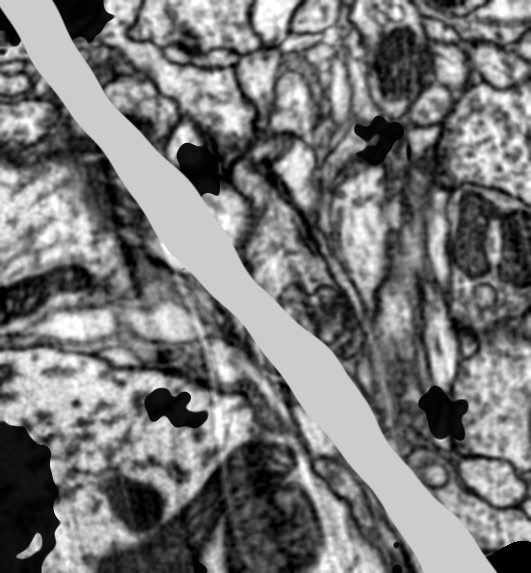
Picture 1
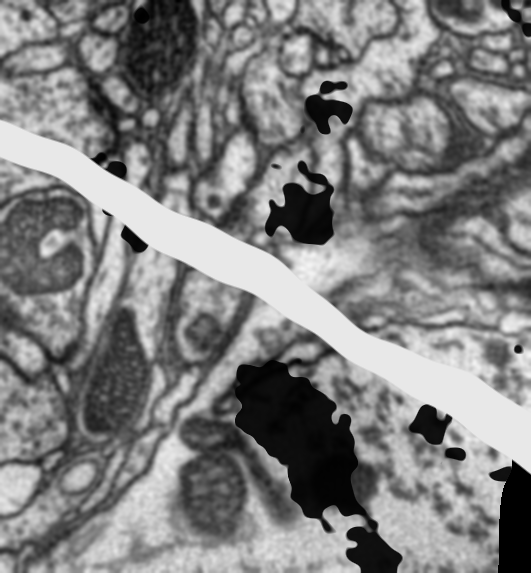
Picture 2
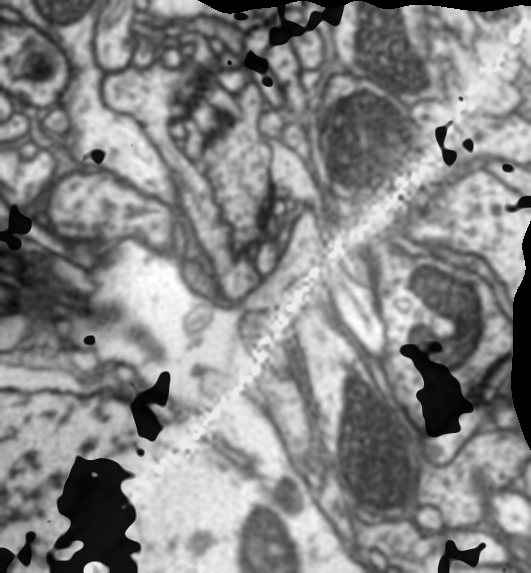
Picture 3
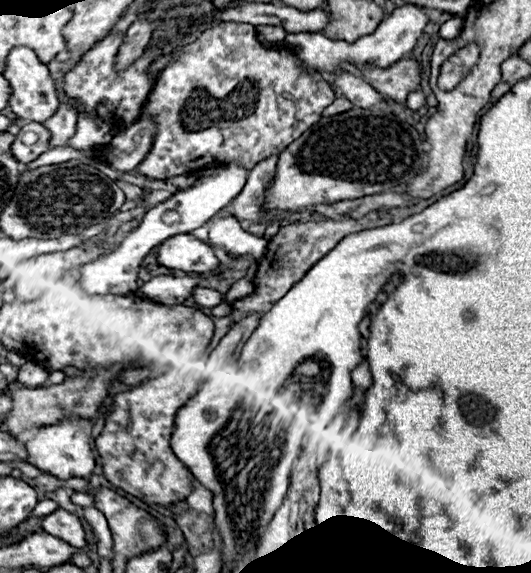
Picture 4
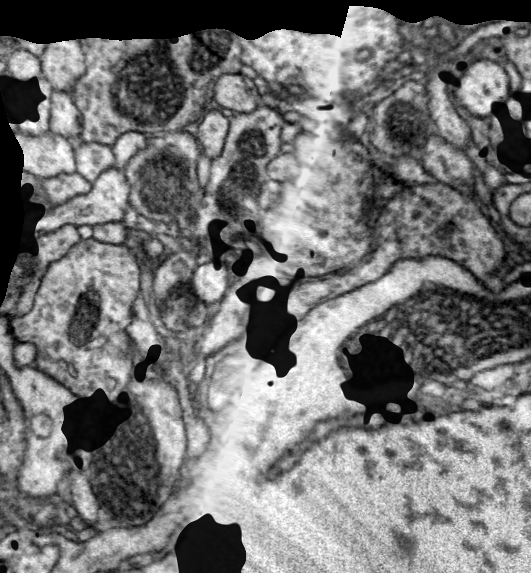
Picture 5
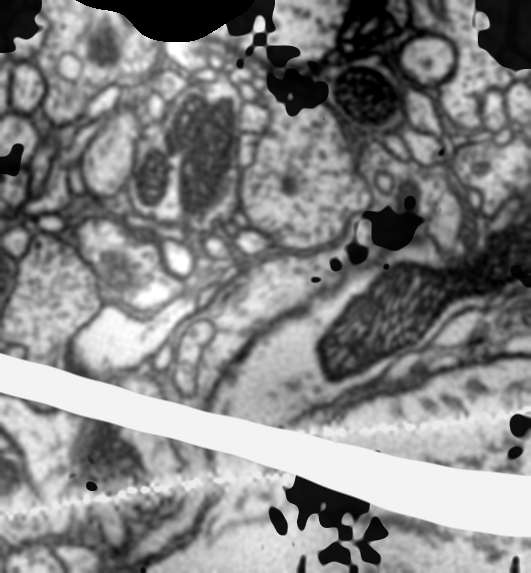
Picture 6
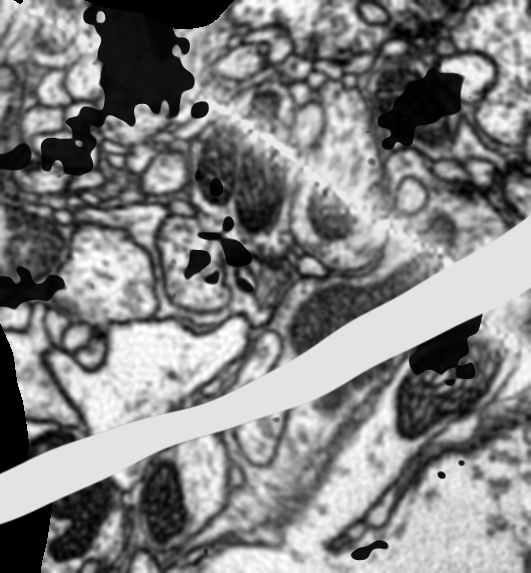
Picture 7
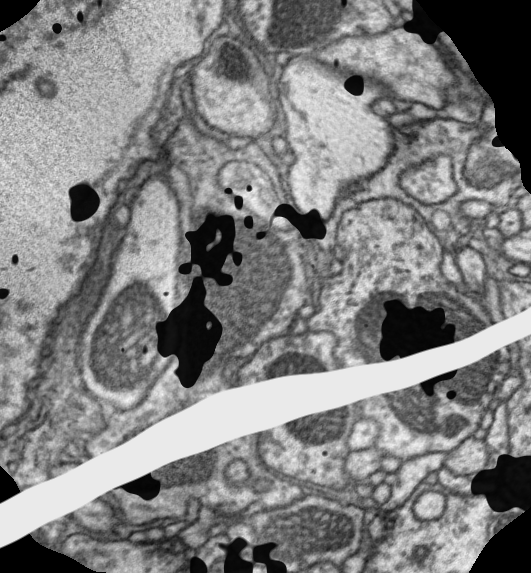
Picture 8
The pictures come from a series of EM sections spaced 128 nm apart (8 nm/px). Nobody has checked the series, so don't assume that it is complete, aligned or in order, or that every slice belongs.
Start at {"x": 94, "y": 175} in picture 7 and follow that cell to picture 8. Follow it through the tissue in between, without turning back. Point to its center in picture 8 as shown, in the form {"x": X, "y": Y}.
{"x": 510, "y": 224}

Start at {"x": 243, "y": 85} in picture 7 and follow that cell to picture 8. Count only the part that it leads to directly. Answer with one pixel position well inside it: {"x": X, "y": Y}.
{"x": 413, "y": 472}

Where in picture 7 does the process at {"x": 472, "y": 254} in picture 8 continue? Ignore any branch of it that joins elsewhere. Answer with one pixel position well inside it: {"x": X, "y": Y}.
{"x": 168, "y": 174}

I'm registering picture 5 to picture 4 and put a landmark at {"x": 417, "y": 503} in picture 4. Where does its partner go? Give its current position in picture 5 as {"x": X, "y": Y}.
{"x": 504, "y": 499}

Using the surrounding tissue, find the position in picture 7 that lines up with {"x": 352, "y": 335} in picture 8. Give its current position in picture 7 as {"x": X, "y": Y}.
{"x": 280, "y": 222}

